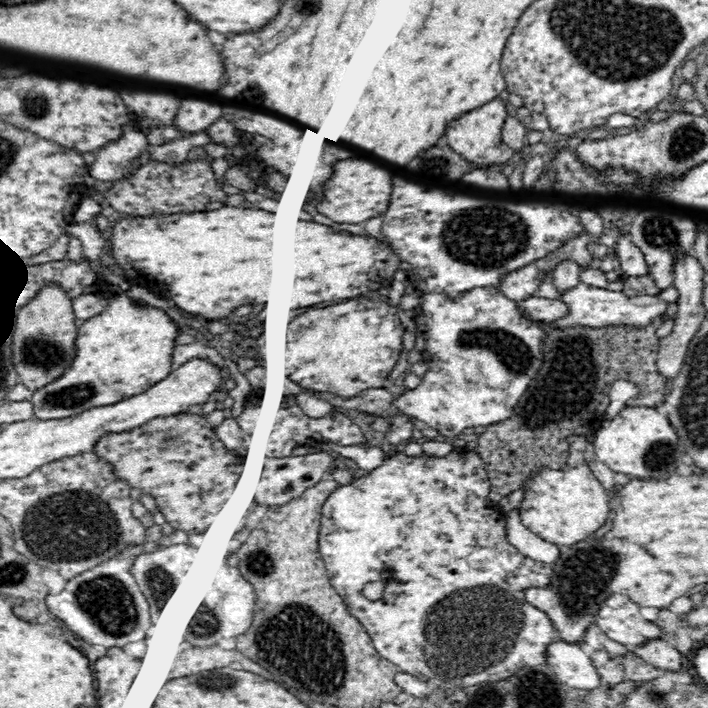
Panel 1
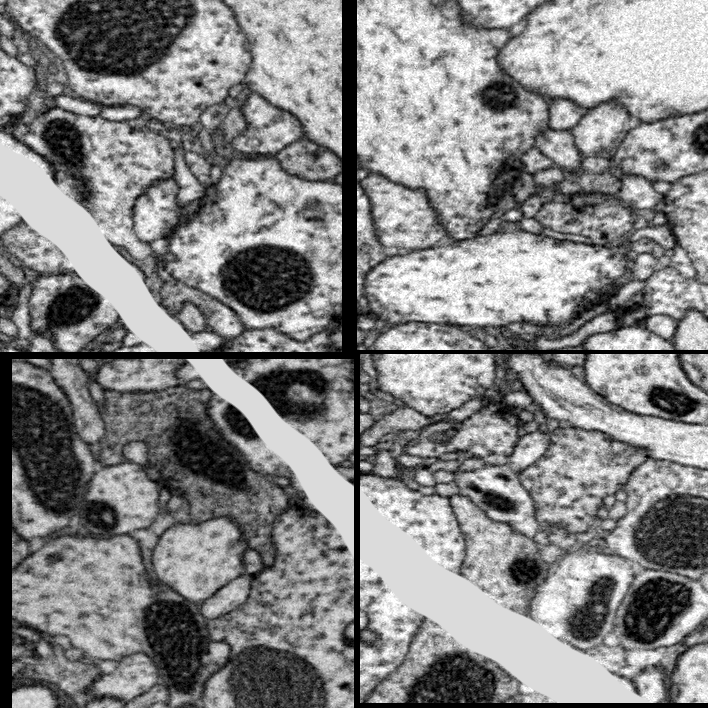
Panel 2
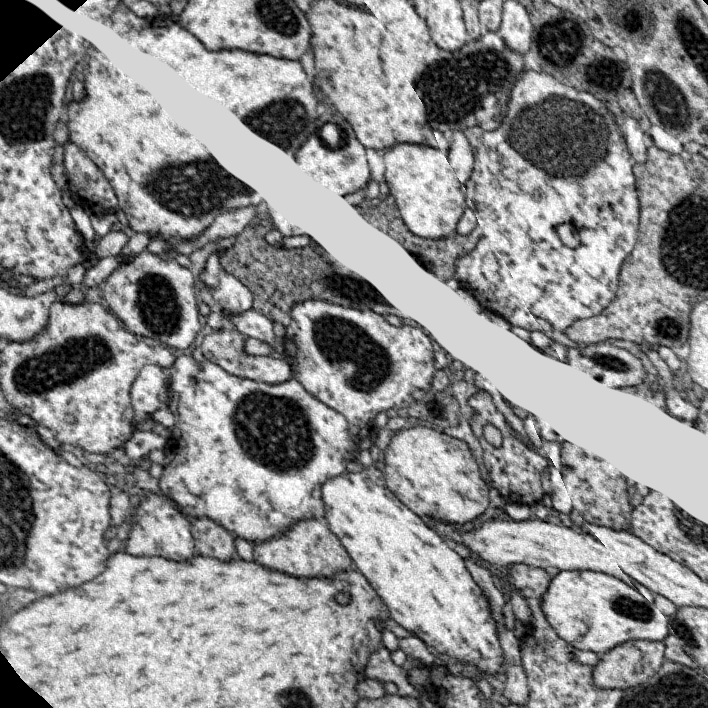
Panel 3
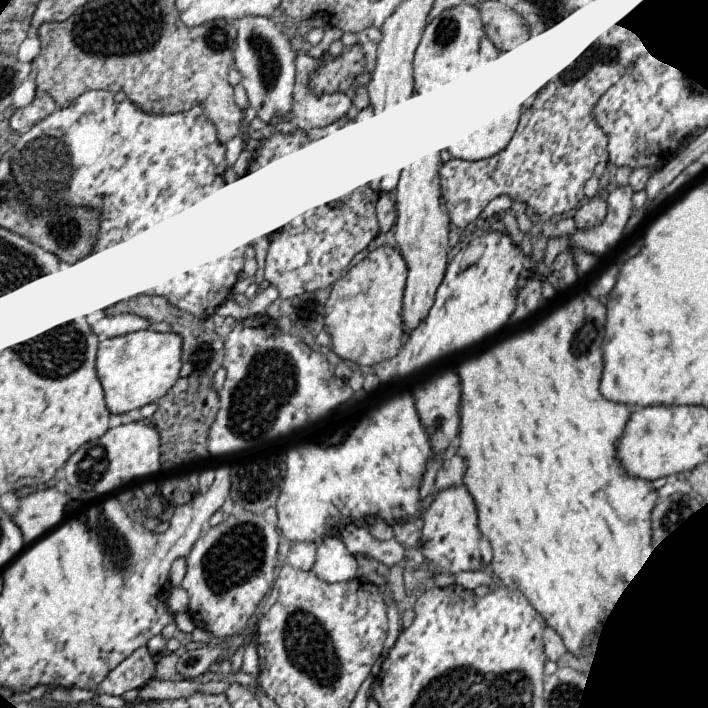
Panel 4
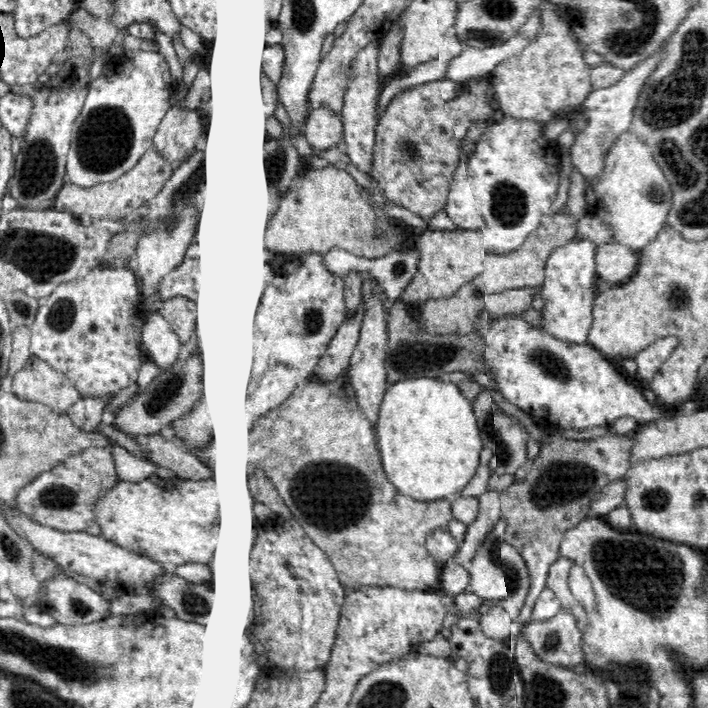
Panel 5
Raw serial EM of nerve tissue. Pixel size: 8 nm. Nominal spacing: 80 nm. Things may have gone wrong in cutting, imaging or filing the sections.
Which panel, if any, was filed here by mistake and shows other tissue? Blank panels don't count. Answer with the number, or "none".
5

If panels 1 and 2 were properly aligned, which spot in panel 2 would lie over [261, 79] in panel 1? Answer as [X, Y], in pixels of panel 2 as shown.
[487, 68]

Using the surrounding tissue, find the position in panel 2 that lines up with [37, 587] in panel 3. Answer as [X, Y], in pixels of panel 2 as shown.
[216, 2]

